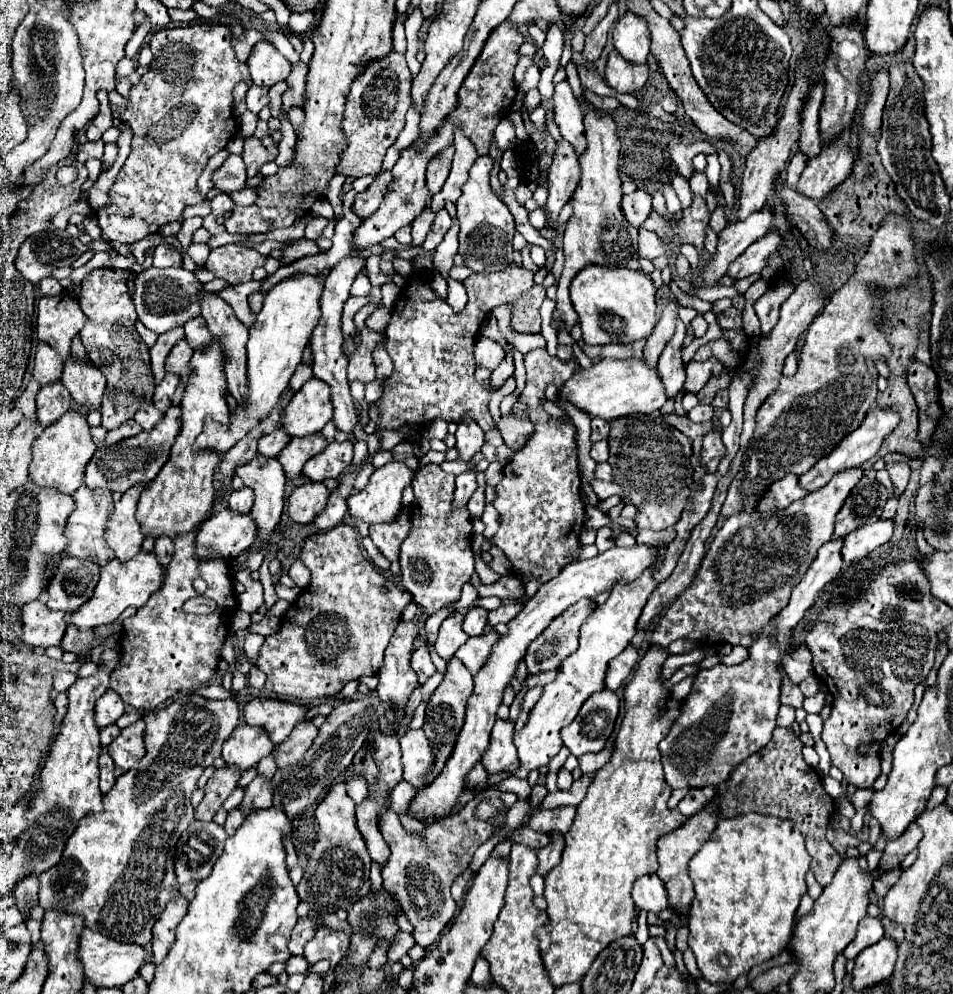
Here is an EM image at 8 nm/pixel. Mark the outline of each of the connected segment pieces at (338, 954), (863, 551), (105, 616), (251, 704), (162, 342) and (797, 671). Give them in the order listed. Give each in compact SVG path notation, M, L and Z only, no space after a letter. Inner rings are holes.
M321 928L317 930L315 938L307 942L303 956L307 958L309 964L327 958L331 960L331 966L337 966L339 960L347 954L347 950L349 950L349 936L345 932L333 928Z
M877 520L873 524L861 526L861 530L853 530L853 534L845 538L845 544L841 548L845 564L853 564L865 558L867 554L871 554L877 546L889 542L893 536L893 530L895 530L893 520Z
M141 550L129 562L117 562L117 558L113 558L111 562L107 562L107 566L101 568L99 584L97 584L93 596L89 598L89 602L83 604L77 612L67 614L65 620L69 624L75 624L79 630L89 630L89 628L109 624L109 622L117 620L125 608L145 606L145 602L151 598L151 594L163 586L163 580L165 580L165 568L161 566L155 552Z
M253 698L243 708L245 722L251 726L265 726L273 744L281 744L289 732L293 732L293 726L305 720L305 714L307 706L273 698Z
M183 326L179 328L173 328L165 334L161 334L155 342L155 346L151 348L151 370L153 370L153 376L155 376L155 382L159 384L165 376L165 358L171 350L171 346L175 346L175 342L179 342L183 338Z
M791 652L785 654L783 666L785 666L785 670L787 670L787 674L789 674L789 678L791 678L793 684L801 684L811 674L811 670L813 670L811 664L799 664L799 662L795 662L791 658Z

